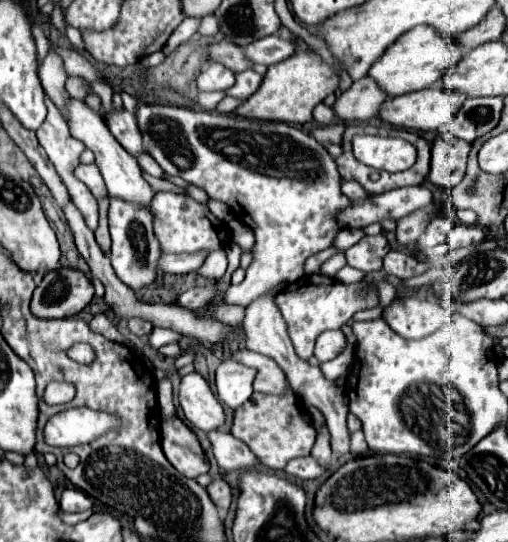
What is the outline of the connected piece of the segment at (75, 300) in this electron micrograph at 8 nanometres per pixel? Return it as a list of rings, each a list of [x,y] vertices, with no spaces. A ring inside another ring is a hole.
[[[62,266],[60,270],[48,272],[36,286],[32,296],[32,314],[36,318],[72,318],[78,314],[94,296],[90,280],[72,268]]]

